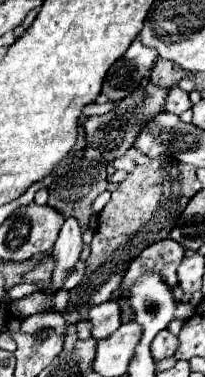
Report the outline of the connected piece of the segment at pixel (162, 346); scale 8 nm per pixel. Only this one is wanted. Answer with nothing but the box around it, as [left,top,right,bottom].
[150,330,178,360]

